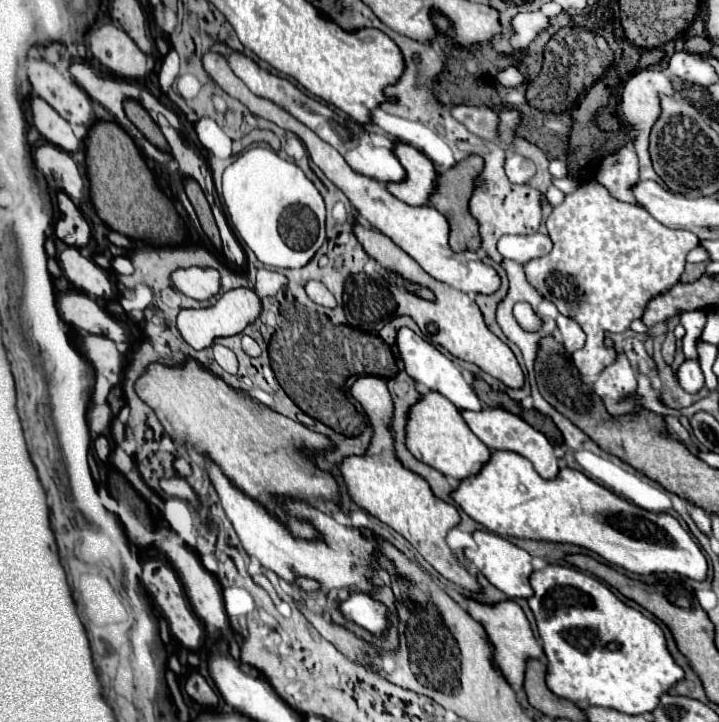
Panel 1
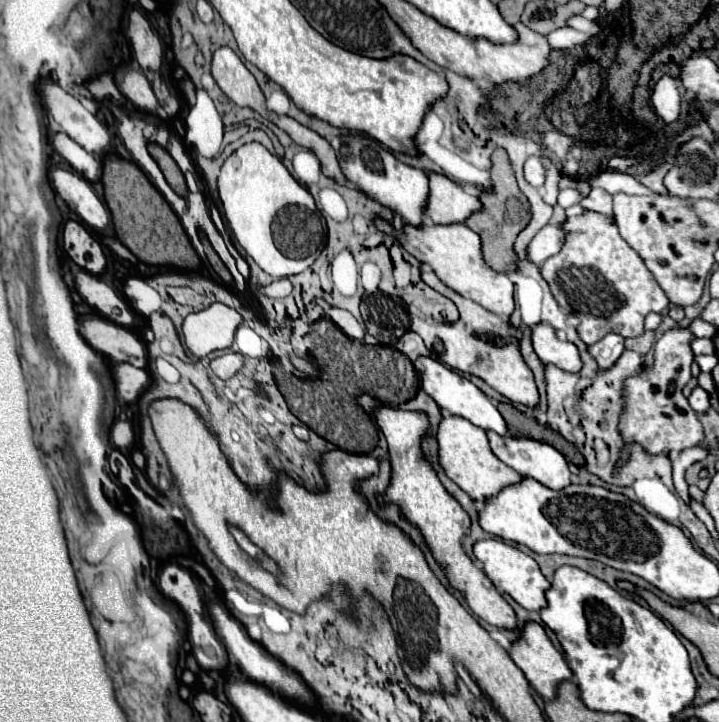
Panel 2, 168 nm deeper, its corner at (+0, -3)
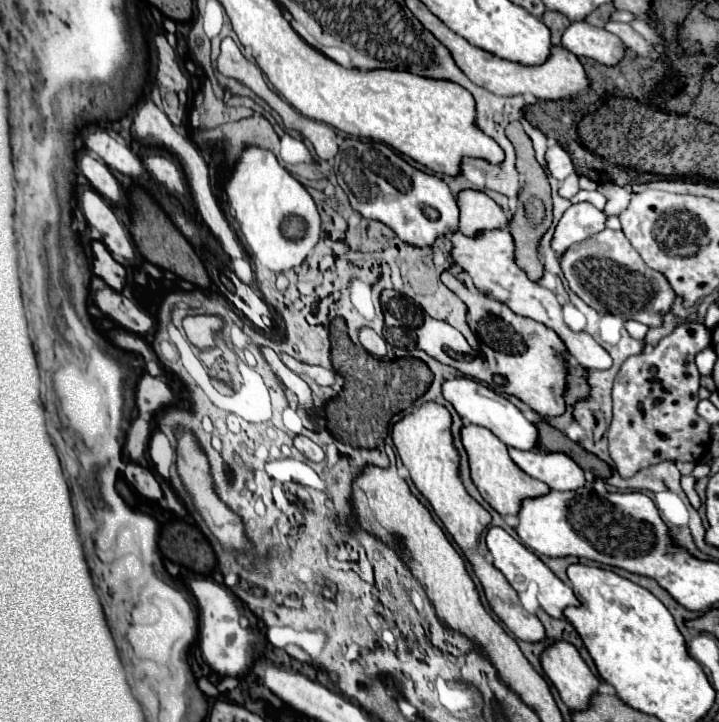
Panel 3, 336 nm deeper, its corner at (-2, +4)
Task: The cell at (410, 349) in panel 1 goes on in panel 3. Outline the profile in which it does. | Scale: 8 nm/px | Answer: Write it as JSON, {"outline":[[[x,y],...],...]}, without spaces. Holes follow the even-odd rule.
{"outline":[[[464,375],[446,379],[442,383],[442,395],[448,403],[452,403],[452,407],[456,409],[456,413],[462,417],[464,423],[474,423],[490,429],[502,443],[518,449],[534,449],[538,445],[536,427],[508,399],[504,399],[502,395],[496,395],[492,389],[478,383],[476,379],[470,379]]]}

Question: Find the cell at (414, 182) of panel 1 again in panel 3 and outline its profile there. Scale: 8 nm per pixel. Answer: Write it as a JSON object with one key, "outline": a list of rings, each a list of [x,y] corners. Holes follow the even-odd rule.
{"outline":[[[462,189],[456,193],[456,203],[460,209],[458,229],[464,235],[476,235],[478,231],[484,229],[506,227],[508,223],[508,217],[498,207],[498,203],[482,191]]]}

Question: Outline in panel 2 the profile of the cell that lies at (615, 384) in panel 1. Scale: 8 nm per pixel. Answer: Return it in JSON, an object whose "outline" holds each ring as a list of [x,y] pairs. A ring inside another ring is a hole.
{"outline":[[[606,334],[600,342],[590,346],[590,352],[598,360],[600,368],[610,368],[620,358],[620,354],[624,352],[624,336]]]}

